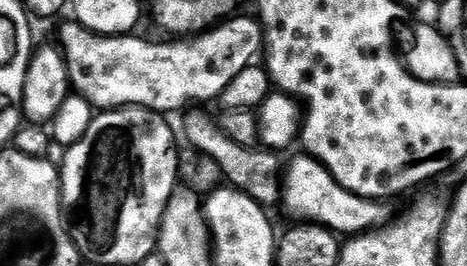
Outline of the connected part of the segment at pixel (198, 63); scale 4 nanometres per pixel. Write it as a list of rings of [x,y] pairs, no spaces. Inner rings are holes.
[[[233,16],[214,28],[202,33],[195,39],[168,39],[165,45],[156,41],[147,41],[139,35],[106,37],[92,33],[79,23],[71,23],[65,27],[62,37],[63,52],[68,58],[70,85],[77,94],[89,100],[97,110],[123,109],[153,109],[156,113],[173,115],[179,109],[187,110],[196,107],[199,101],[212,101],[223,98],[226,87],[234,83],[234,79],[245,67],[253,64],[256,57],[261,56],[266,45],[266,32],[263,24],[255,16]]]

